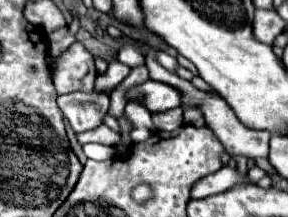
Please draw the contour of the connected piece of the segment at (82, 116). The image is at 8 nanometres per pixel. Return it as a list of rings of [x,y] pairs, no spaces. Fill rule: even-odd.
[[[67,93],[57,97],[57,105],[75,133],[97,127],[103,121],[103,113],[109,111],[109,103],[109,97],[99,93]]]

